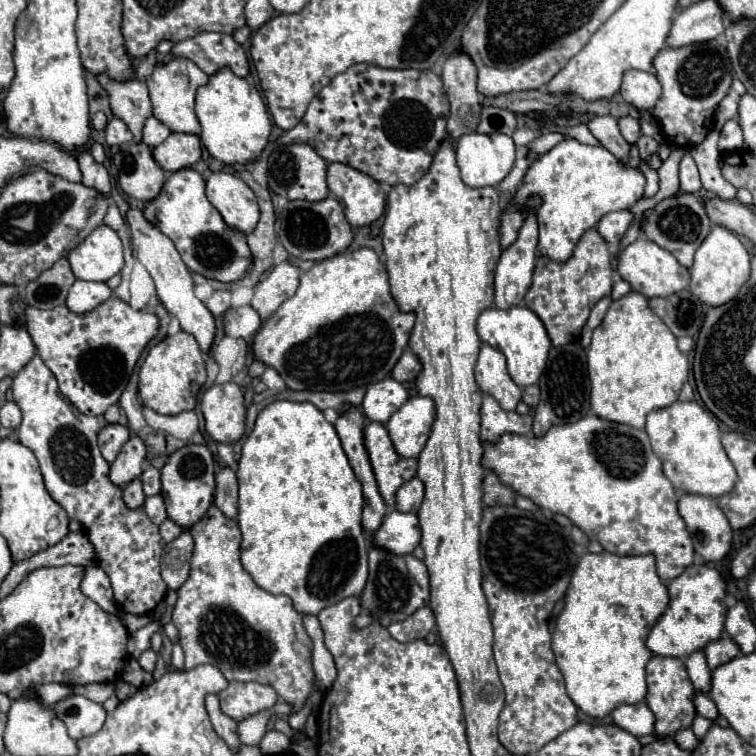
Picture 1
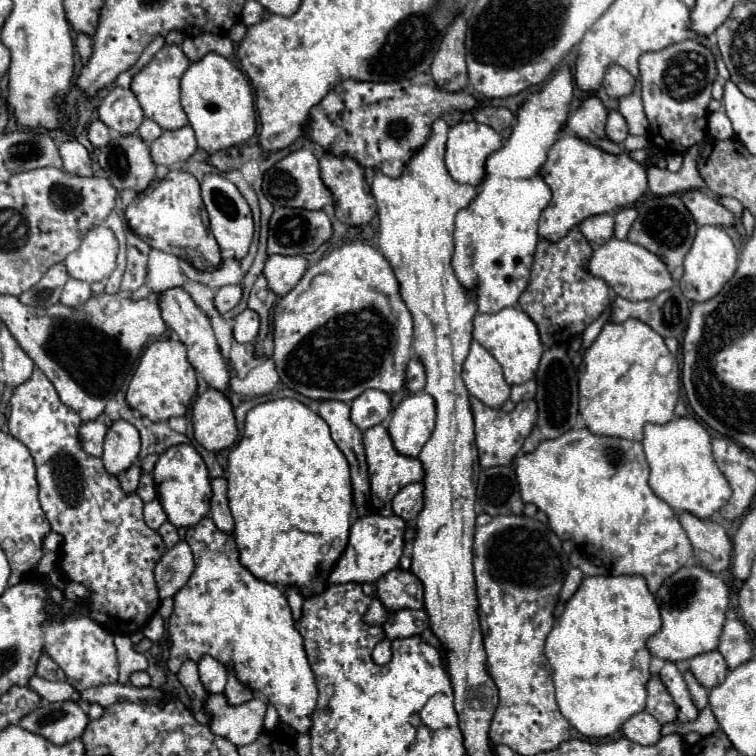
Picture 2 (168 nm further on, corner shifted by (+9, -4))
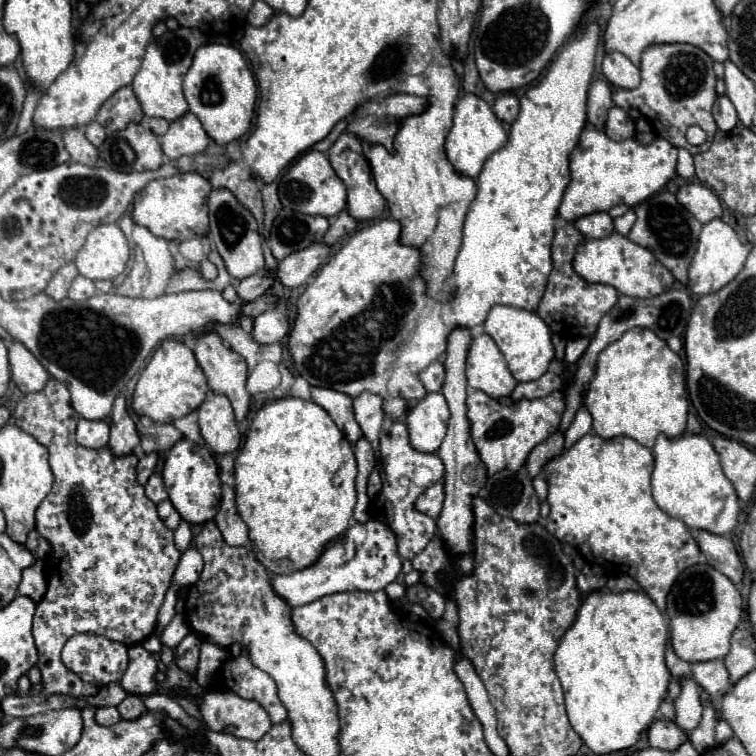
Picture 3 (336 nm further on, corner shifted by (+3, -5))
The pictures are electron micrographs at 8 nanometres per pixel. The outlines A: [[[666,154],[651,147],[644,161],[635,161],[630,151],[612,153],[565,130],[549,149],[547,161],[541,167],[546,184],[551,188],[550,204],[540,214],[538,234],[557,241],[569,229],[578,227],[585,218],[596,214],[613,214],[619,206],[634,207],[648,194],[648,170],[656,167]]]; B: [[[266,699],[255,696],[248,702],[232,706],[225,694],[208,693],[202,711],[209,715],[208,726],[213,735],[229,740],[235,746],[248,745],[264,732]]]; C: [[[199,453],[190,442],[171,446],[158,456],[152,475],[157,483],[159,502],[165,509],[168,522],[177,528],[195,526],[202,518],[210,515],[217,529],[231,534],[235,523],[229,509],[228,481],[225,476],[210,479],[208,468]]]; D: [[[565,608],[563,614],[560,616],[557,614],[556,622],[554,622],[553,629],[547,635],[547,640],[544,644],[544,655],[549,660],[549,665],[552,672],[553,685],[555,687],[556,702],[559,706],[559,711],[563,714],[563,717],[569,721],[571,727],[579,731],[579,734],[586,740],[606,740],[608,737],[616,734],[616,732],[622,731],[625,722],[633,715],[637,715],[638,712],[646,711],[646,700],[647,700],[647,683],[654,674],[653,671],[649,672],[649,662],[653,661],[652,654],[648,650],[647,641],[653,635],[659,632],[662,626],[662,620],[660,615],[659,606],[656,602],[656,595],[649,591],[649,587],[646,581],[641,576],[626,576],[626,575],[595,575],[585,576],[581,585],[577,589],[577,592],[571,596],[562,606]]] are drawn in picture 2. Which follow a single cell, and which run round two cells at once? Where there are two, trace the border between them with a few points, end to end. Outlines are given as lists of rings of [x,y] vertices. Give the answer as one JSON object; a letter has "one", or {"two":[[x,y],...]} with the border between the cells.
{"A":"one","B":"one","C":{"two":[[210,479],[211,497],[210,514]]},"D":"one"}

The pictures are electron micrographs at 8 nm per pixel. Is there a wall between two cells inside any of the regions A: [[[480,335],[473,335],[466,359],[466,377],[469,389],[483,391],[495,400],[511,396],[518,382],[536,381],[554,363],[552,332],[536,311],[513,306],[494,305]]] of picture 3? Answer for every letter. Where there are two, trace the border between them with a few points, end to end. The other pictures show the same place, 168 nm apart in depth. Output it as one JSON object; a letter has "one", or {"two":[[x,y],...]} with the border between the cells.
{"A":{"two":[[482,331],[496,344],[510,374],[517,382]]}}

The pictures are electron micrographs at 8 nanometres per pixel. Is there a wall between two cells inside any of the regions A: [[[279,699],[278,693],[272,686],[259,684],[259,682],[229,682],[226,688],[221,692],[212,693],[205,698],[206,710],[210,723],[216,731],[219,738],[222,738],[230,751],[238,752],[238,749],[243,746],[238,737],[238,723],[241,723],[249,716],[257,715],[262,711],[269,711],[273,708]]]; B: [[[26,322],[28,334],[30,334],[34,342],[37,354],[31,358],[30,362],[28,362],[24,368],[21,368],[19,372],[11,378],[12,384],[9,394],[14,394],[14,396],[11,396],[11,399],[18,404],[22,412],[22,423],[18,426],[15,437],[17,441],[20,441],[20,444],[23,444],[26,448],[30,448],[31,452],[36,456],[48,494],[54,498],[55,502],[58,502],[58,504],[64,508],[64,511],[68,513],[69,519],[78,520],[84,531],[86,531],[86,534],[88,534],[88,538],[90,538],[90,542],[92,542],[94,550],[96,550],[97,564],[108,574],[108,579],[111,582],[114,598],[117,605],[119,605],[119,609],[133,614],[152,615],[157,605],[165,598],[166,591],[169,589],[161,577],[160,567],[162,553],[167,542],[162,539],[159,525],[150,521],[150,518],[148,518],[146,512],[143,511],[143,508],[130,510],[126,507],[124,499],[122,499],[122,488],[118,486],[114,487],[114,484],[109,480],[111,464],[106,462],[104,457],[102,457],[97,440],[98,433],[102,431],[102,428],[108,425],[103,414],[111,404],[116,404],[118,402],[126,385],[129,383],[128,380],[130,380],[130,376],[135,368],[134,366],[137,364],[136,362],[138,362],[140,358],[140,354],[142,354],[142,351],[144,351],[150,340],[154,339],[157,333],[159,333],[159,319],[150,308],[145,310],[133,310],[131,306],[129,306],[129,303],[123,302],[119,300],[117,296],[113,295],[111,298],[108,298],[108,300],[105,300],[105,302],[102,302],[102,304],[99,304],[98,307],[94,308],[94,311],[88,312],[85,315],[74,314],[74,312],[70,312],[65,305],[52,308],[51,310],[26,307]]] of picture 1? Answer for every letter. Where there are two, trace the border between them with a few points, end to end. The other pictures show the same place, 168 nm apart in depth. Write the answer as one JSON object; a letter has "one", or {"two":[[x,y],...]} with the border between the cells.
{"A":{"two":[[217,693],[216,697],[219,708],[237,723]]},"B":{"two":[[37,353],[55,378],[58,390],[73,405],[88,415],[102,415]]}}

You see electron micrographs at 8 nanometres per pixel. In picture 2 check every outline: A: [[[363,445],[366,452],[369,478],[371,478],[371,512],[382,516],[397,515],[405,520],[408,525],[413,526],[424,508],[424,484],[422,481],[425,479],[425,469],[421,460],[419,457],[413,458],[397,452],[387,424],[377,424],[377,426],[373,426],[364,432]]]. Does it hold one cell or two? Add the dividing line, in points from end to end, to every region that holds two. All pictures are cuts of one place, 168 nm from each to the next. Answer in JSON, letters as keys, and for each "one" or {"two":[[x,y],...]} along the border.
{"A":{"two":[[421,482],[415,481],[405,485],[392,498],[391,509],[394,514]]}}

